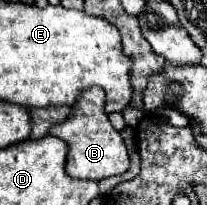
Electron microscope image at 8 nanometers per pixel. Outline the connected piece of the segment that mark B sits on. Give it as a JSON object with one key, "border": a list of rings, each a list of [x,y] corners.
{"border":[[[88,87],[82,91],[82,97],[74,105],[74,111],[68,117],[68,121],[54,125],[54,129],[50,129],[50,135],[64,139],[70,147],[68,159],[66,159],[66,173],[70,173],[70,177],[100,181],[128,171],[128,165],[130,165],[128,149],[124,145],[120,131],[116,131],[110,125],[108,115],[104,111],[104,103],[106,103],[106,95],[102,93],[102,89]]]}

